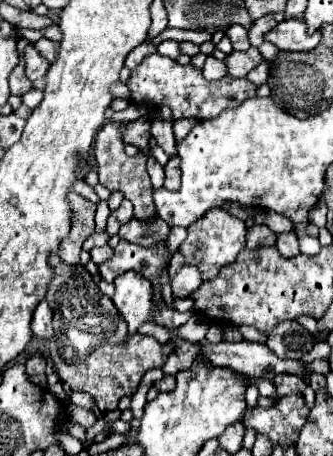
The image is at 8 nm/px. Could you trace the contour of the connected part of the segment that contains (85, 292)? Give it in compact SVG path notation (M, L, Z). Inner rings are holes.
M56 252L48 258L54 278L50 282L46 300L54 312L54 336L50 340L50 358L56 366L56 374L70 386L72 392L88 392L98 408L114 410L122 396L132 396L142 376L153 368L162 368L166 358L172 354L173 346L161 344L155 338L139 333L124 342L126 322L118 314L112 302L100 302L100 294L92 276L78 264L66 266ZM68 334L88 334L88 342L74 342ZM74 344L86 344L76 348Z

